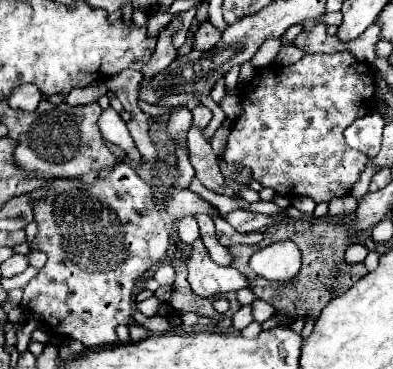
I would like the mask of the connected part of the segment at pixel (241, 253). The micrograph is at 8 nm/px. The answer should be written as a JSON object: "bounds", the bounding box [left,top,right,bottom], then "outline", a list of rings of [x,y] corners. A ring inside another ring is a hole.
{"bounds":[229,218,367,318],"outline":[[[321,218],[321,220],[317,220],[317,222],[303,222],[303,220],[285,220],[285,222],[281,222],[281,224],[271,224],[271,226],[269,226],[269,228],[267,228],[267,230],[265,230],[265,232],[263,232],[263,234],[265,234],[265,238],[263,238],[263,242],[259,242],[259,244],[255,244],[255,246],[247,246],[247,244],[233,244],[233,246],[231,246],[231,248],[229,248],[229,250],[231,250],[231,254],[233,254],[233,268],[239,268],[239,272],[243,272],[243,274],[247,274],[247,278],[249,278],[249,280],[251,280],[251,290],[253,290],[253,292],[255,292],[255,294],[257,294],[257,296],[259,296],[259,298],[261,298],[261,300],[265,300],[265,302],[269,302],[269,304],[273,304],[273,306],[275,306],[275,308],[277,308],[277,314],[283,314],[283,316],[285,316],[285,318],[299,318],[299,316],[305,316],[305,318],[317,318],[317,314],[319,314],[319,312],[321,312],[321,310],[323,310],[323,308],[325,308],[325,306],[327,306],[327,302],[331,302],[331,300],[333,300],[333,298],[337,298],[337,296],[339,296],[339,294],[345,294],[345,292],[347,292],[347,290],[349,290],[349,288],[351,288],[351,286],[353,286],[353,284],[355,284],[355,282],[357,282],[357,280],[361,280],[361,276],[365,276],[365,274],[367,274],[367,268],[365,268],[365,264],[347,264],[347,262],[345,262],[345,260],[343,260],[343,254],[345,254],[345,250],[347,250],[347,246],[349,246],[349,244],[353,244],[353,242],[355,242],[355,240],[353,240],[353,236],[351,236],[351,234],[353,234],[353,232],[351,232],[351,224],[353,224],[353,220],[351,220],[351,218],[349,218],[349,220],[347,220],[347,222],[343,222],[343,220],[339,220],[339,218]],[[279,240],[293,240],[293,242],[295,242],[295,244],[297,244],[297,246],[299,246],[299,250],[301,250],[301,262],[303,262],[303,266],[301,266],[301,270],[299,270],[299,272],[297,272],[297,276],[295,276],[295,278],[293,278],[293,280],[289,280],[289,282],[285,282],[285,283],[278,283],[278,282],[265,282],[265,280],[263,280],[263,278],[261,278],[261,276],[257,276],[257,274],[255,274],[255,272],[251,272],[251,270],[249,270],[249,250],[259,250],[259,248],[265,248],[265,246],[269,246],[269,244],[273,244],[273,242],[279,242]]]}

